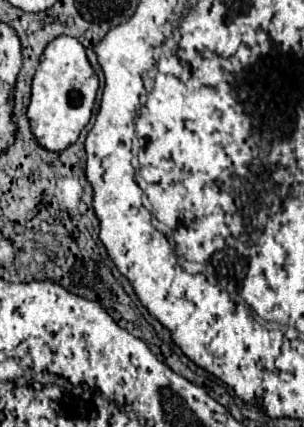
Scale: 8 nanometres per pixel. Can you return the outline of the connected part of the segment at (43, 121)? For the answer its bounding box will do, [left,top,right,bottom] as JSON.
[26,36,98,152]

